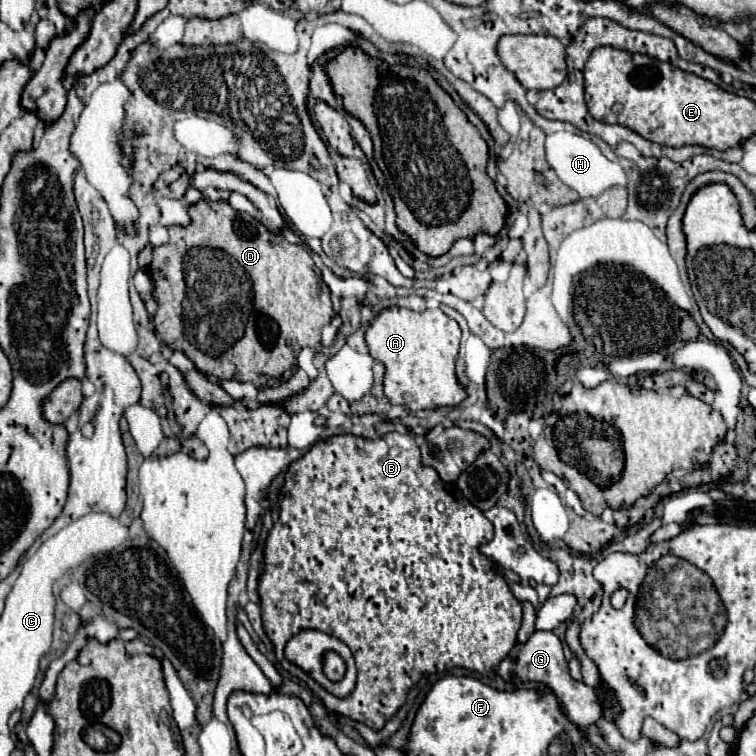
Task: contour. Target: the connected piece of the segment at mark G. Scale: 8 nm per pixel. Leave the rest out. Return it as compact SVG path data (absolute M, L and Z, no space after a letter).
M534 631L534 635L530 635L526 643L516 643L512 651L500 661L498 673L502 675L504 681L516 683L516 685L528 683L528 681L544 683L546 687L550 687L550 691L558 695L558 699L562 699L562 707L566 715L570 715L570 719L574 719L574 723L582 727L596 725L596 721L600 719L600 705L598 705L594 689L582 681L572 679L568 661L564 659L562 641L552 631Z

